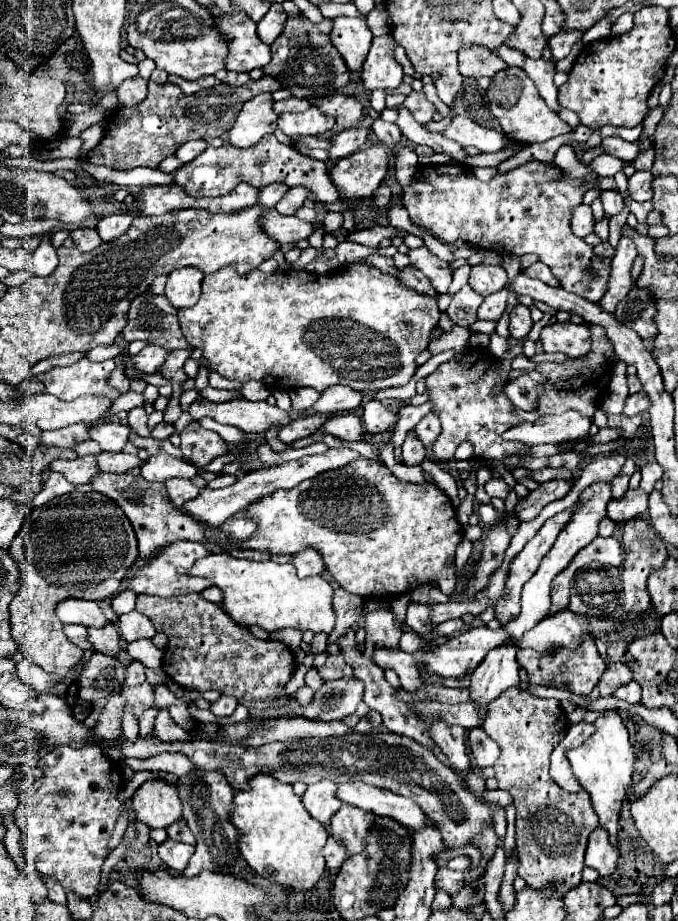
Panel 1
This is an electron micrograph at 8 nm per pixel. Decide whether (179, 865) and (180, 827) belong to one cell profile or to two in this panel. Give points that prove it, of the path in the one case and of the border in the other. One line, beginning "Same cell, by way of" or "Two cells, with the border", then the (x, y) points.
Two cells, with the border (167, 838), (173, 839), (174, 841), (195, 844)

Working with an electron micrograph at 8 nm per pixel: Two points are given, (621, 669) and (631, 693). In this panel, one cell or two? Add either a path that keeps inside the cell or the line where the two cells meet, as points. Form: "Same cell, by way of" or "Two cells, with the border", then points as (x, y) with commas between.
Two cells, with the border (613, 695), (620, 687), (622, 687), (622, 685), (627, 685), (628, 683), (630, 683), (630, 681), (634, 680)

